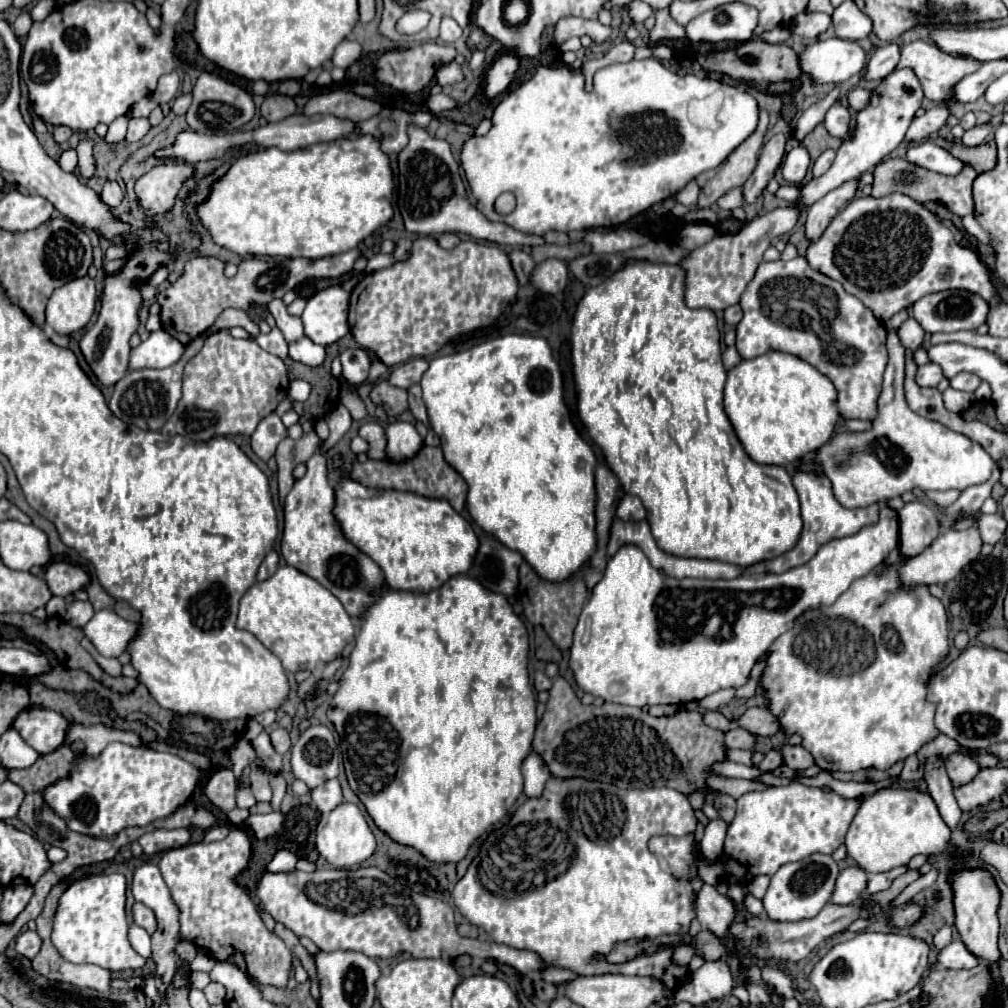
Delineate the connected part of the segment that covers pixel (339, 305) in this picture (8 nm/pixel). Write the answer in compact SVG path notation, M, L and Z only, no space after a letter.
M331 285L307 301L301 315L305 325L305 335L319 343L331 345L349 333L347 325L349 293L341 285Z

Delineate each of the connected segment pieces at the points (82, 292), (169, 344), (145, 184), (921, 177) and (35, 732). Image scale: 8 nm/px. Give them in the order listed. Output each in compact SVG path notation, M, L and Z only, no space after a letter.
M73 279L53 291L45 311L47 325L59 335L83 331L95 313L95 303L97 291L93 279Z
M163 329L153 331L149 339L145 339L139 347L131 349L129 355L129 371L145 369L145 367L171 367L175 365L185 351L185 345L181 345L177 339L173 339Z
M167 163L153 167L135 183L135 193L145 209L151 213L163 213L171 207L181 183L193 173L189 165Z
M885 159L881 161L875 171L873 171L873 197L883 197L883 195L891 195L891 193L903 193L919 203L927 203L927 201L939 201L943 205L947 205L947 209L959 217L973 213L973 197L971 197L971 185L973 179L977 177L975 169L971 165L965 165L957 175L941 175L941 173L933 173L927 169L921 169L913 163L909 163L907 159Z
M27 707L15 719L13 727L39 755L49 755L63 743L69 721L63 719L63 715L57 711Z

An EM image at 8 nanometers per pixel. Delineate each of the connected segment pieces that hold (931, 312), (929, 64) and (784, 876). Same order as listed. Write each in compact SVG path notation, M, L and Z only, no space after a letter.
M953 289L921 297L913 303L913 317L927 333L977 329L985 323L989 305L969 291Z
M913 41L913 43L901 47L901 59L899 59L899 63L897 63L895 69L903 69L903 67L913 69L913 73L917 75L917 79L921 83L925 99L935 101L935 103L943 103L945 99L949 99L953 85L959 79L963 79L965 75L973 73L979 65L981 63L977 63L973 59L953 59L951 55L945 55L943 51L937 51L937 47L933 47L927 41Z
M813 853L803 861L787 863L771 877L771 883L763 897L767 917L771 921L801 921L815 917L829 903L837 875L839 875L837 863L833 861L831 855L823 853Z

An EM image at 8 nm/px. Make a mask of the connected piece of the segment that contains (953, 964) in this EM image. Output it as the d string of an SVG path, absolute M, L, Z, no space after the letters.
M953 941L941 949L937 963L947 969L973 969L979 965L979 957L973 955L963 941Z

